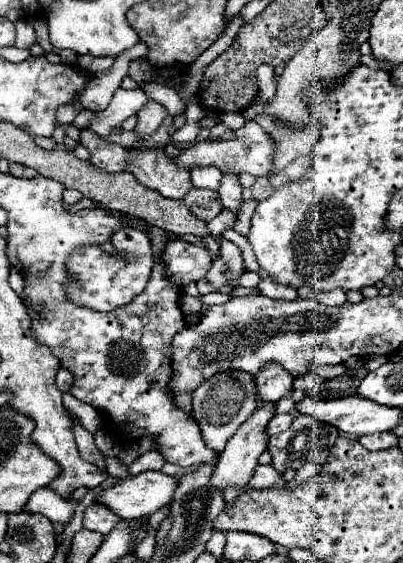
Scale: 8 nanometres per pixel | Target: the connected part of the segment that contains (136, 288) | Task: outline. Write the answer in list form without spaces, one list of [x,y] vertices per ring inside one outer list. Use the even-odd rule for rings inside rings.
[[[122,229],[112,235],[110,243],[116,249],[114,255],[106,253],[100,247],[84,247],[68,259],[70,273],[78,277],[78,283],[68,287],[70,299],[74,303],[86,305],[96,311],[112,311],[114,307],[128,303],[134,295],[140,295],[144,291],[154,263],[146,233],[138,229]]]

